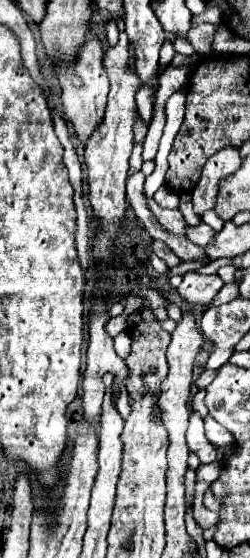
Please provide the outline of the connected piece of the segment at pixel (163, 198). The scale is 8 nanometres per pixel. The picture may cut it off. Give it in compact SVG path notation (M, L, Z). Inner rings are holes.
M162 186L156 194L154 194L154 200L162 206L162 208L178 208L180 206L180 196L176 192L172 192L170 188Z

